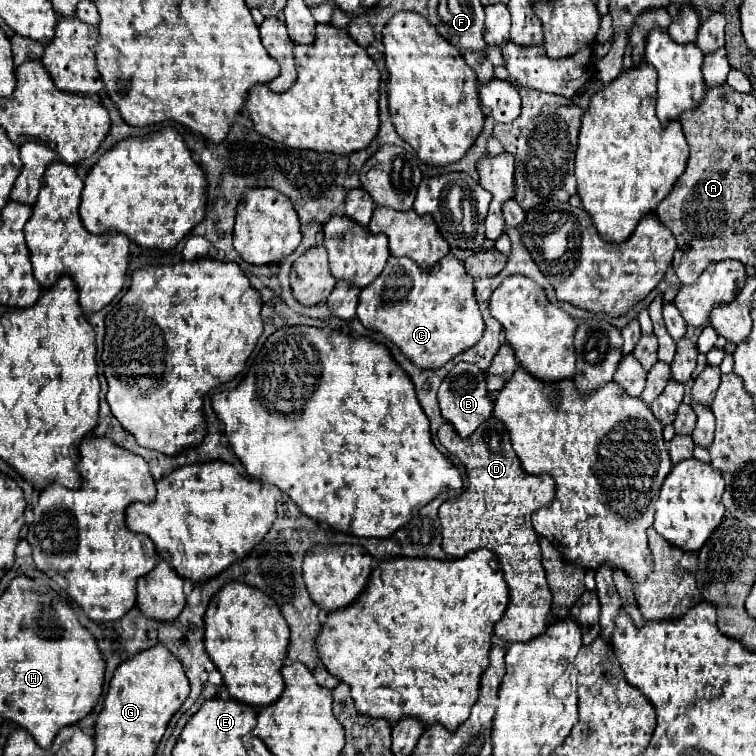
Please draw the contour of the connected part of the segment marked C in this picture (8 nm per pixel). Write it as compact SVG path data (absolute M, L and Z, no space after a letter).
M453 253L443 257L431 271L419 269L415 261L409 261L407 257L389 257L383 273L369 287L361 289L357 319L363 323L363 327L385 335L419 369L439 369L455 355L477 345L483 335L483 317L475 301L473 281L475 279L465 273L463 263Z

